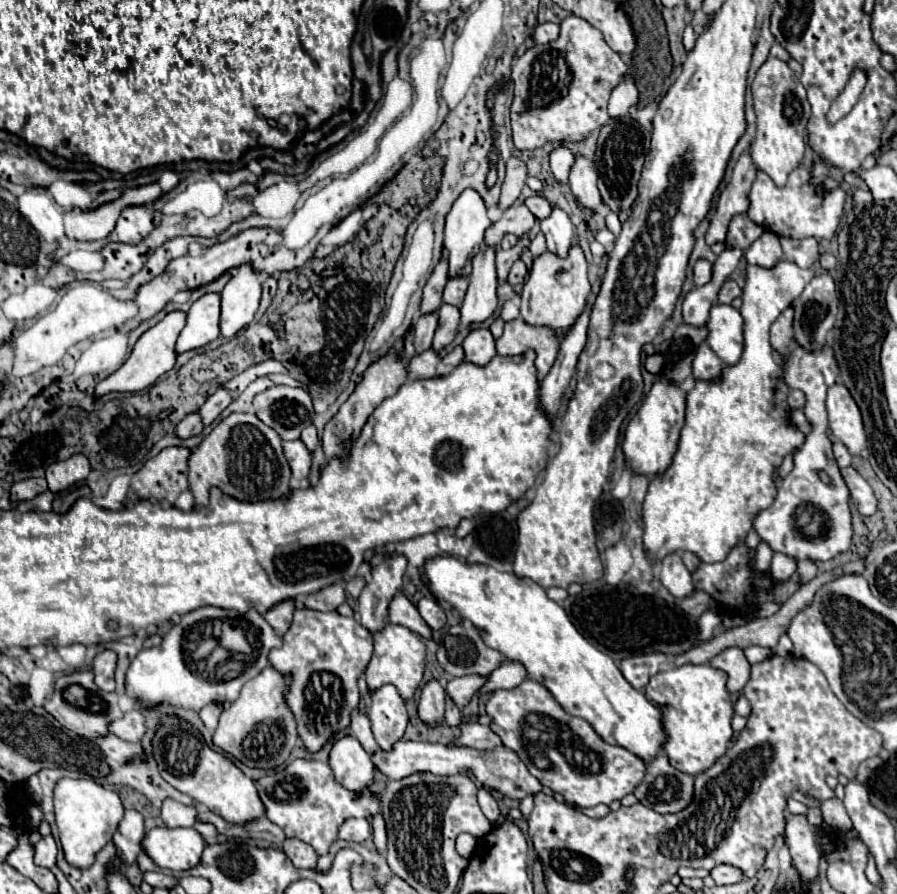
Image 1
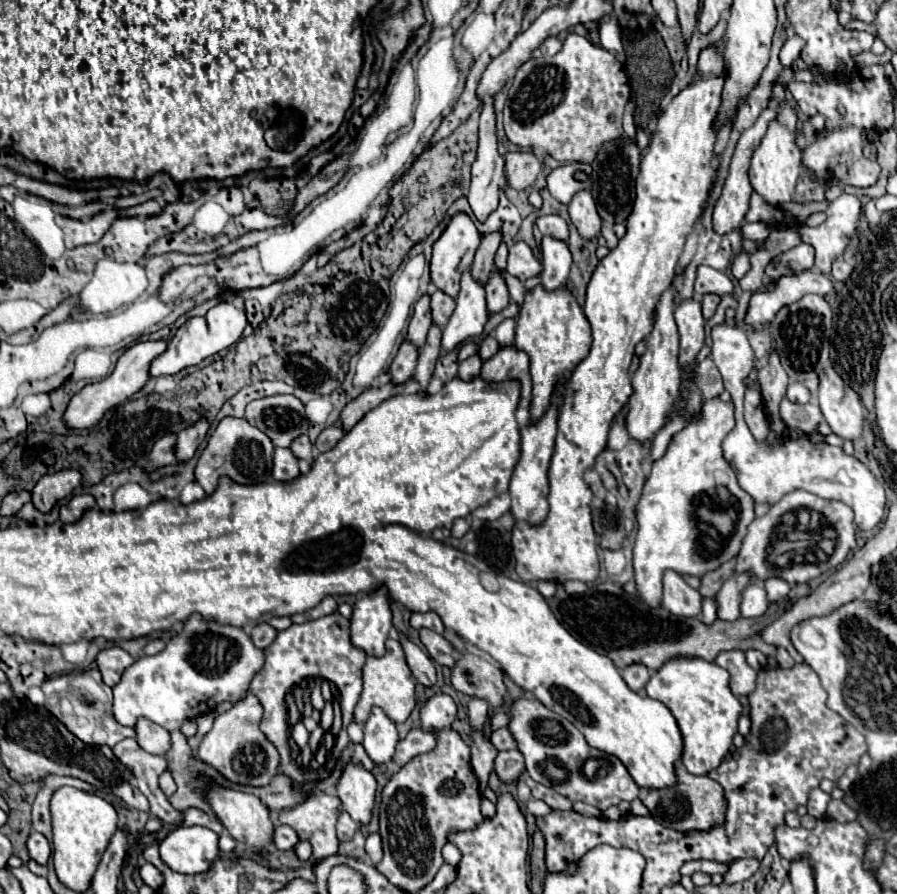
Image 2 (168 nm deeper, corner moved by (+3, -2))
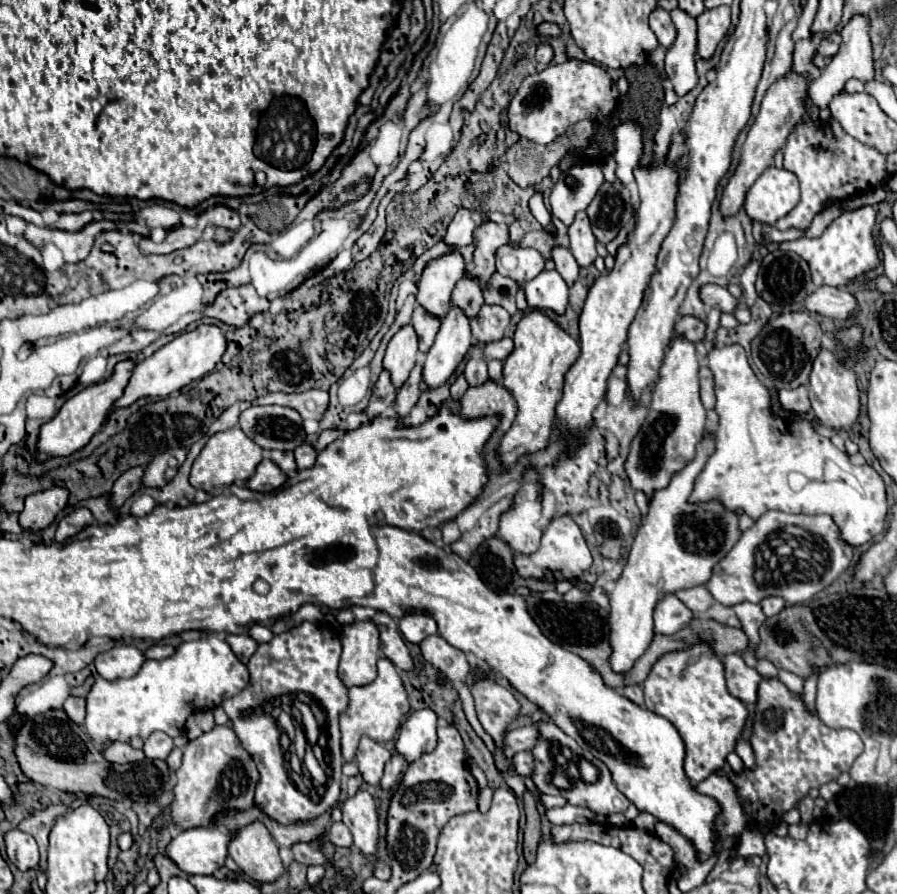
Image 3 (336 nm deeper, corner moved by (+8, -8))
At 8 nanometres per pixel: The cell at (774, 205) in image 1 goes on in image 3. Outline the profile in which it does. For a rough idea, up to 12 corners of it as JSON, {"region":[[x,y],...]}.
{"region":[[873,206],[841,212],[819,238],[782,242],[815,286],[877,266]]}

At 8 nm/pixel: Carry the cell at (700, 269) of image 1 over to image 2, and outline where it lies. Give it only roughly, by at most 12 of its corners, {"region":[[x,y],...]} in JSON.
{"region":[[700,266],[694,290],[732,294],[734,284],[724,272]]}

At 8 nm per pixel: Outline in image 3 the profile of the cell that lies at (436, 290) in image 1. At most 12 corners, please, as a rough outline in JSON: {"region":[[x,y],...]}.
{"region":[[407,324],[391,338],[383,358],[395,388],[417,362],[415,328]]}

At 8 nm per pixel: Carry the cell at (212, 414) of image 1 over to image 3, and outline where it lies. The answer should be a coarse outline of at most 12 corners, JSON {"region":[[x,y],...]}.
{"region":[[187,448],[157,454],[143,486],[165,486],[187,458]]}

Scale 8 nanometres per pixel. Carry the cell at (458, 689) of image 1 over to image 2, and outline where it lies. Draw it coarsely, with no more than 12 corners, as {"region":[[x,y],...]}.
{"region":[[434,694],[420,708],[420,728],[450,728],[456,704],[448,694]]}

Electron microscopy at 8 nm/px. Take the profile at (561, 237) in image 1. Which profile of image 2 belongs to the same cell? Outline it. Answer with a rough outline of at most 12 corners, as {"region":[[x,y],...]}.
{"region":[[542,240],[542,286],[566,284],[572,256],[562,240]]}

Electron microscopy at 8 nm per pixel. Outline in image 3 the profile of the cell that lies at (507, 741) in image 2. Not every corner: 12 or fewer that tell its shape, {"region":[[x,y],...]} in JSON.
{"region":[[535,724],[511,730],[503,736],[503,754],[533,748],[537,740]]}

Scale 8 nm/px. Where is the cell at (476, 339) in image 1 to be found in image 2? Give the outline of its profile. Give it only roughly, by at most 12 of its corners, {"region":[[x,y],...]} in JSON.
{"region":[[476,356],[460,362],[458,376],[474,380],[482,362]]}

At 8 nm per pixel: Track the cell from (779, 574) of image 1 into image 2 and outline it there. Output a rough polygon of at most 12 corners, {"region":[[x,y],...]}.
{"region":[[782,578],[766,580],[770,602],[780,602],[790,592]]}

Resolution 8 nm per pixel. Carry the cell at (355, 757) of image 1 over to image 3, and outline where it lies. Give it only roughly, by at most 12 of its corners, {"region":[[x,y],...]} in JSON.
{"region":[[359,790],[343,806],[353,844],[377,852],[377,810],[369,792]]}

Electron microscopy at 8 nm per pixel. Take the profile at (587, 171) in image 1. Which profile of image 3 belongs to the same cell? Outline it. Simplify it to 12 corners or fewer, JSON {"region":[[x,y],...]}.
{"region":[[585,212],[569,226],[571,252],[579,266],[597,258],[595,234]]}

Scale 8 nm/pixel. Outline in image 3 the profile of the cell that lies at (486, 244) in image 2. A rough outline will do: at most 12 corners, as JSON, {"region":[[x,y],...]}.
{"region":[[465,274],[455,286],[451,302],[477,314],[483,304],[479,278]]}

